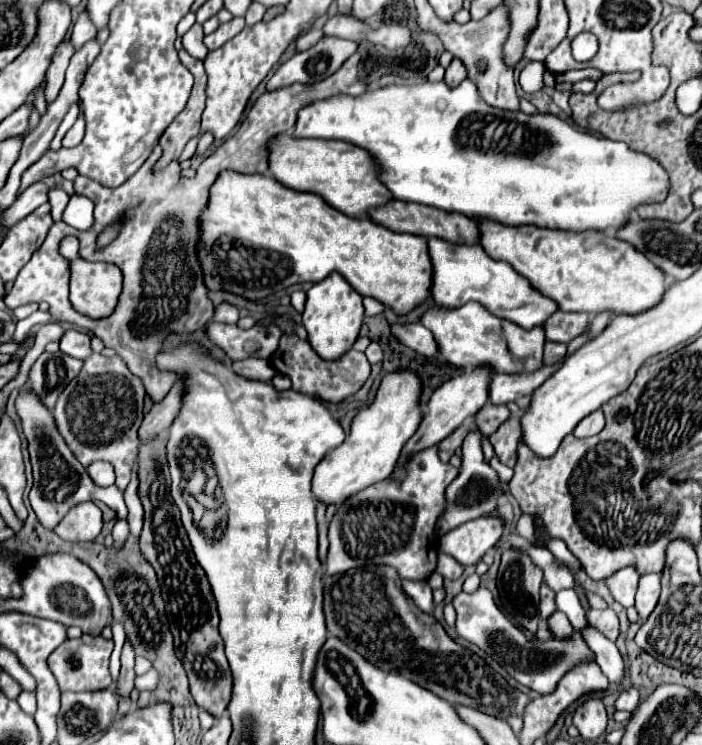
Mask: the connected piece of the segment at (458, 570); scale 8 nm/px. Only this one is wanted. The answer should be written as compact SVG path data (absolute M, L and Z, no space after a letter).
M438 554L436 572L440 572L444 578L456 580L456 578L460 578L460 574L462 574L462 566L460 566L454 558L450 558L450 556L446 556L446 554Z

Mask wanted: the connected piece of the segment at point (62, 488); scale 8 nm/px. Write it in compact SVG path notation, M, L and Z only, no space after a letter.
M22 392L16 400L16 410L18 410L18 416L22 418L22 432L28 438L30 462L32 462L32 470L34 470L34 486L28 494L28 500L44 528L54 530L60 524L60 520L64 518L64 514L68 514L68 508L72 508L80 502L86 502L86 500L104 502L108 508L112 508L116 512L118 518L128 516L128 508L124 504L122 492L116 486L100 488L92 482L86 468L72 456L70 448L58 434L52 414L40 404L40 400L34 394Z

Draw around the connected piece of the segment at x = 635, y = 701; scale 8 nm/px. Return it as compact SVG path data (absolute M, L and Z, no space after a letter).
M634 686L622 690L618 700L616 700L616 708L618 710L628 710L628 712L634 712L638 704L640 704L640 692Z

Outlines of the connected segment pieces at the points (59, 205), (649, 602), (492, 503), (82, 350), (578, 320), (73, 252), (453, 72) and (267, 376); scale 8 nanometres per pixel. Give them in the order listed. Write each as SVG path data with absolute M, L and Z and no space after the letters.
M52 188L50 190L50 194L48 194L48 202L50 202L50 206L52 206L52 218L58 222L60 218L62 218L62 212L66 210L66 206L68 206L68 200L70 200L70 196L62 190L62 188Z
M660 574L642 576L636 594L636 610L642 622L652 614L652 610L658 604L658 598L660 598Z
M468 432L468 436L464 438L462 444L462 468L458 478L448 486L448 494L446 494L446 502L448 508L444 512L444 516L438 522L438 534L444 534L468 520L474 520L478 516L484 516L488 512L492 512L496 508L496 498L502 494L502 484L498 480L496 470L492 470L482 456L482 442L480 442L482 434L480 432Z
M66 330L62 340L60 340L60 350L72 358L86 360L88 354L92 354L90 346L90 336L80 330Z
M558 310L544 326L544 332L548 340L568 344L588 328L588 322L590 322L588 314L570 314L570 312Z
M67 236L60 243L59 252L70 262L70 302L72 308L88 318L106 318L116 308L116 302L122 294L122 274L116 264L104 264L104 262L88 262L80 260L79 241L74 236Z
M454 58L450 62L450 66L446 68L444 82L448 82L448 86L458 86L464 78L466 78L466 68L464 68L464 64L458 58Z
M246 358L246 360L236 360L232 362L232 370L248 380L260 380L260 382L270 382L276 370L272 370L270 362L264 358Z

